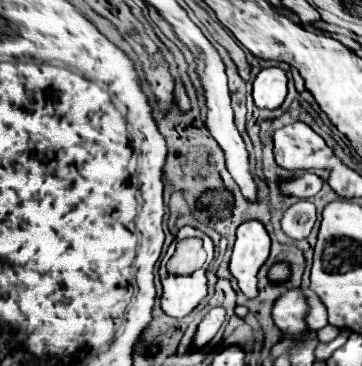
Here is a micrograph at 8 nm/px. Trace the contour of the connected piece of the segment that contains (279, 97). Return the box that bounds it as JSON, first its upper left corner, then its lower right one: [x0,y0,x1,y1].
[253,68,287,110]

